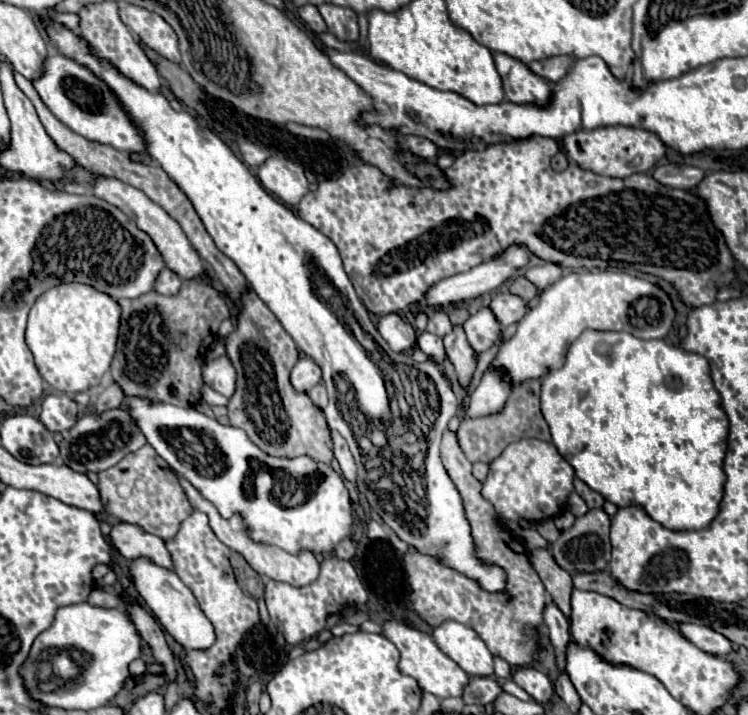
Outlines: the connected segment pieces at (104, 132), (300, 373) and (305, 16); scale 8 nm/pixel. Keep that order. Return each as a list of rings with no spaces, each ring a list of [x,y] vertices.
[[[50,54],[44,60],[42,74],[32,84],[40,94],[42,102],[50,108],[50,112],[80,136],[100,144],[110,144],[122,152],[144,150],[142,136],[138,136],[138,130],[134,128],[134,124],[126,120],[126,114],[122,112],[118,100],[114,100],[114,94],[110,92],[110,88],[106,88],[102,80],[98,80],[90,70],[76,64],[74,60],[62,54]]]
[[[308,356],[300,358],[296,362],[296,366],[292,368],[290,382],[294,384],[294,388],[298,388],[298,392],[308,392],[320,380],[322,380],[322,368],[314,360],[310,360]]]
[[[304,4],[304,6],[298,8],[298,14],[300,14],[300,18],[308,24],[308,28],[310,28],[314,34],[324,34],[324,32],[328,32],[328,26],[324,24],[324,20],[322,20],[322,16],[320,16],[320,12],[318,12],[316,6]]]

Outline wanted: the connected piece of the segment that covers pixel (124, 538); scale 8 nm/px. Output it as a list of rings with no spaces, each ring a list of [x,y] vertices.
[[[126,522],[116,524],[110,532],[110,538],[124,558],[128,558],[128,560],[148,558],[156,566],[174,570],[172,556],[162,538],[148,534],[148,532],[140,530],[138,526],[126,524]]]

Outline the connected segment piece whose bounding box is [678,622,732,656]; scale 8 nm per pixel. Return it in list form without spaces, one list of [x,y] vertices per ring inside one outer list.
[[[680,622],[678,628],[684,638],[688,638],[694,646],[698,646],[704,652],[710,652],[716,656],[726,656],[732,652],[732,642],[726,636],[714,632],[712,628],[706,628],[700,624],[688,624],[688,622]]]

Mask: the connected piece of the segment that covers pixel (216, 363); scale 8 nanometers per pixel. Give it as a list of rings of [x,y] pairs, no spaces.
[[[226,356],[206,362],[202,368],[202,376],[210,388],[224,394],[226,398],[230,398],[234,394],[236,372],[234,372],[234,366],[230,364],[230,360]]]

